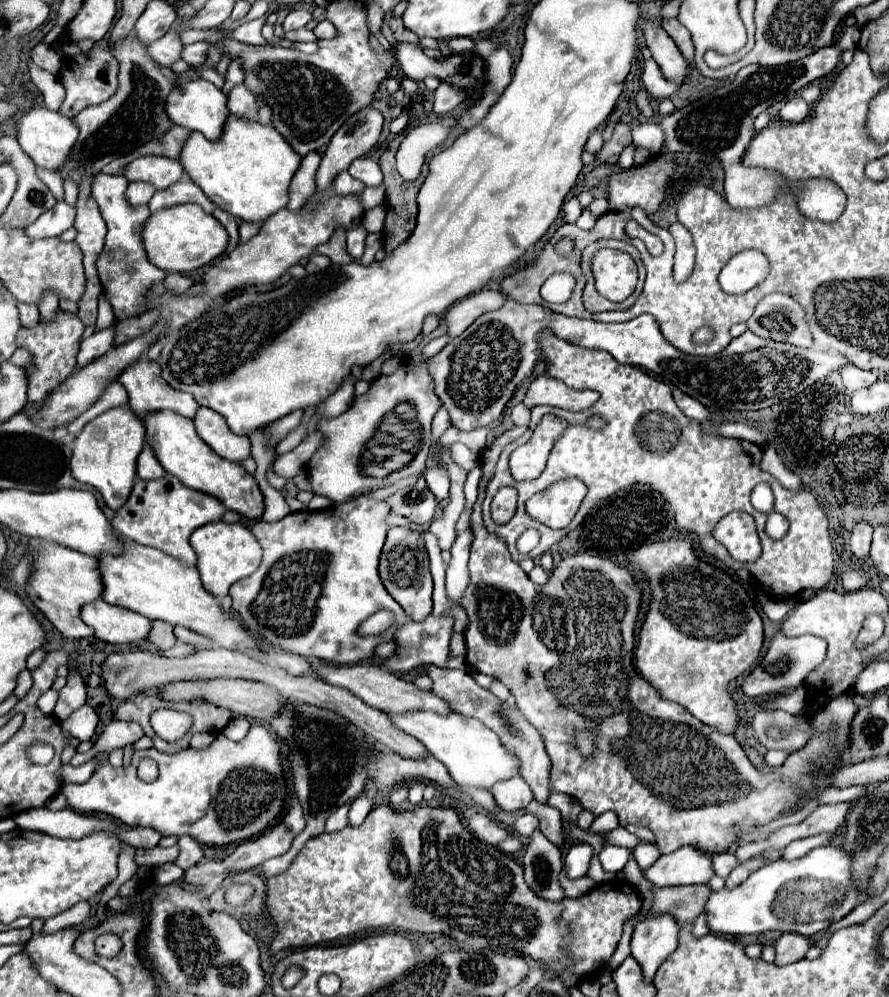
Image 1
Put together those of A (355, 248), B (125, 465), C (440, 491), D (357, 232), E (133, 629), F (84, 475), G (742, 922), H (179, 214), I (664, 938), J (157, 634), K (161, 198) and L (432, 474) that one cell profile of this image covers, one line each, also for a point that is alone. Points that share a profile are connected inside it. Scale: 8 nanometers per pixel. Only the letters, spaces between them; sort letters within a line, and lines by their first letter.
A D
B F
C L
E
G
H
I
J
K

